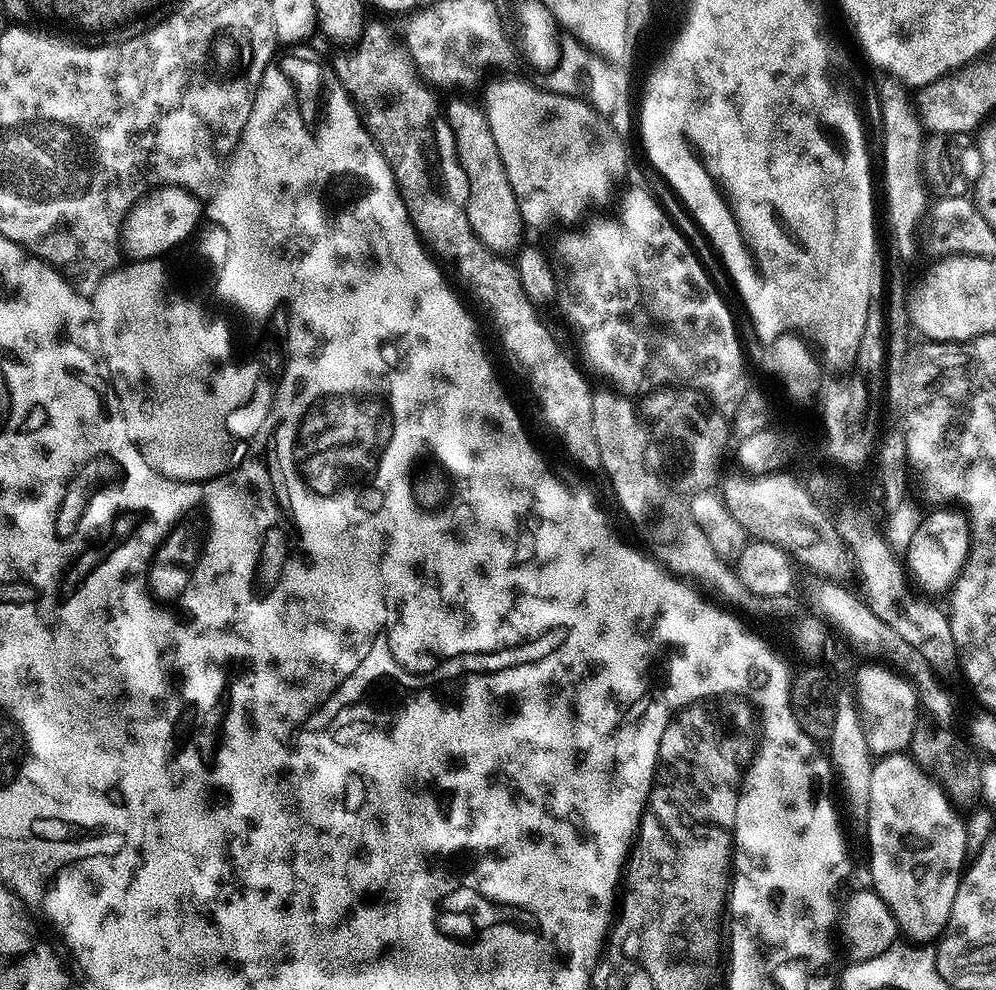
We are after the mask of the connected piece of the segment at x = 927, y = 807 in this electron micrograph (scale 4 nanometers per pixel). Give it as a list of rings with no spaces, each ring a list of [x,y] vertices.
[[[893,752],[891,756],[881,756],[872,765],[870,774],[870,802],[868,803],[868,818],[866,827],[868,827],[868,864],[872,867],[871,887],[886,902],[886,906],[892,911],[892,917],[896,920],[896,927],[901,933],[904,932],[909,941],[912,942],[932,942],[935,941],[944,932],[946,922],[950,918],[950,906],[954,906],[954,894],[960,885],[961,875],[966,867],[966,853],[968,852],[968,833],[966,831],[965,821],[960,820],[951,800],[945,796],[944,792],[932,777],[916,765],[911,755],[904,752]]]

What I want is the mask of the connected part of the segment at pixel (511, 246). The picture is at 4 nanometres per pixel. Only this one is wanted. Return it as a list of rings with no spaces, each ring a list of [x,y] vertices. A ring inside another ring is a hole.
[[[475,103],[470,106],[446,106],[442,115],[452,127],[456,139],[456,157],[460,160],[462,170],[468,179],[468,207],[470,226],[477,238],[497,254],[515,253],[521,247],[526,225],[520,217],[518,204],[510,182],[506,178],[506,170],[500,161],[498,146],[494,146],[494,138],[490,134],[488,121],[483,111]]]

